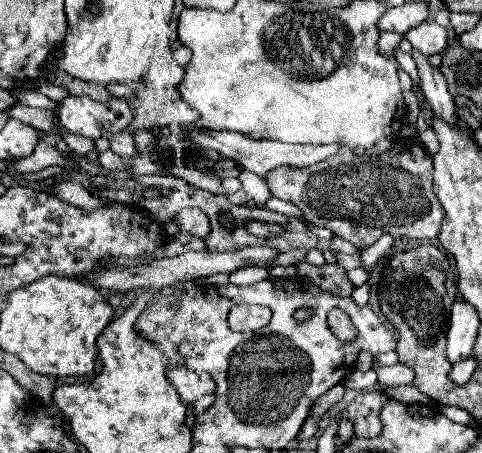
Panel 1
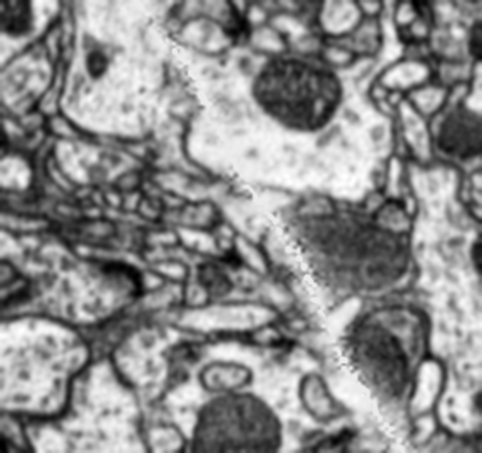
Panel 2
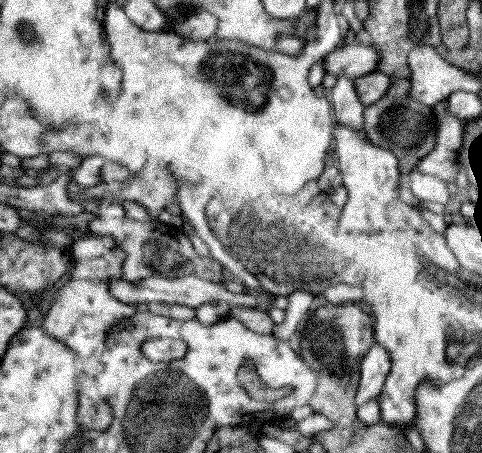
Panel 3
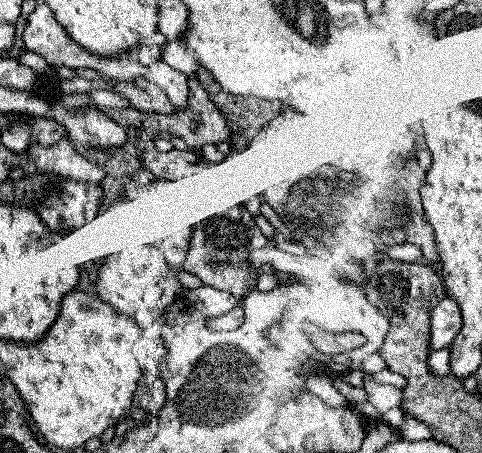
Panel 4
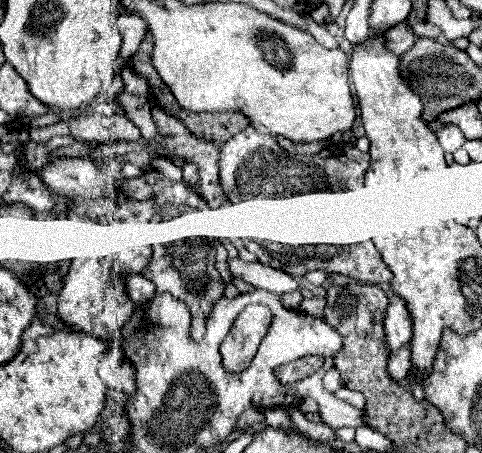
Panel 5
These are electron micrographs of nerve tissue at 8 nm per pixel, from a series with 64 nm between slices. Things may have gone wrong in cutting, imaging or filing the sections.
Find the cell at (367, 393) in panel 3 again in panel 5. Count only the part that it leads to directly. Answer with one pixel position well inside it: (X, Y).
(397, 329)

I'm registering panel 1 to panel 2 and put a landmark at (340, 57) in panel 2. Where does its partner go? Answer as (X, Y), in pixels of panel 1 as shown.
(345, 4)

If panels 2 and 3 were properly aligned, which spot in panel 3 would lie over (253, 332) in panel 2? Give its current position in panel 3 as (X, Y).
(189, 305)

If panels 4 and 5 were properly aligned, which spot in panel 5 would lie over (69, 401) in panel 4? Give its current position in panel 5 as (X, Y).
(30, 414)

